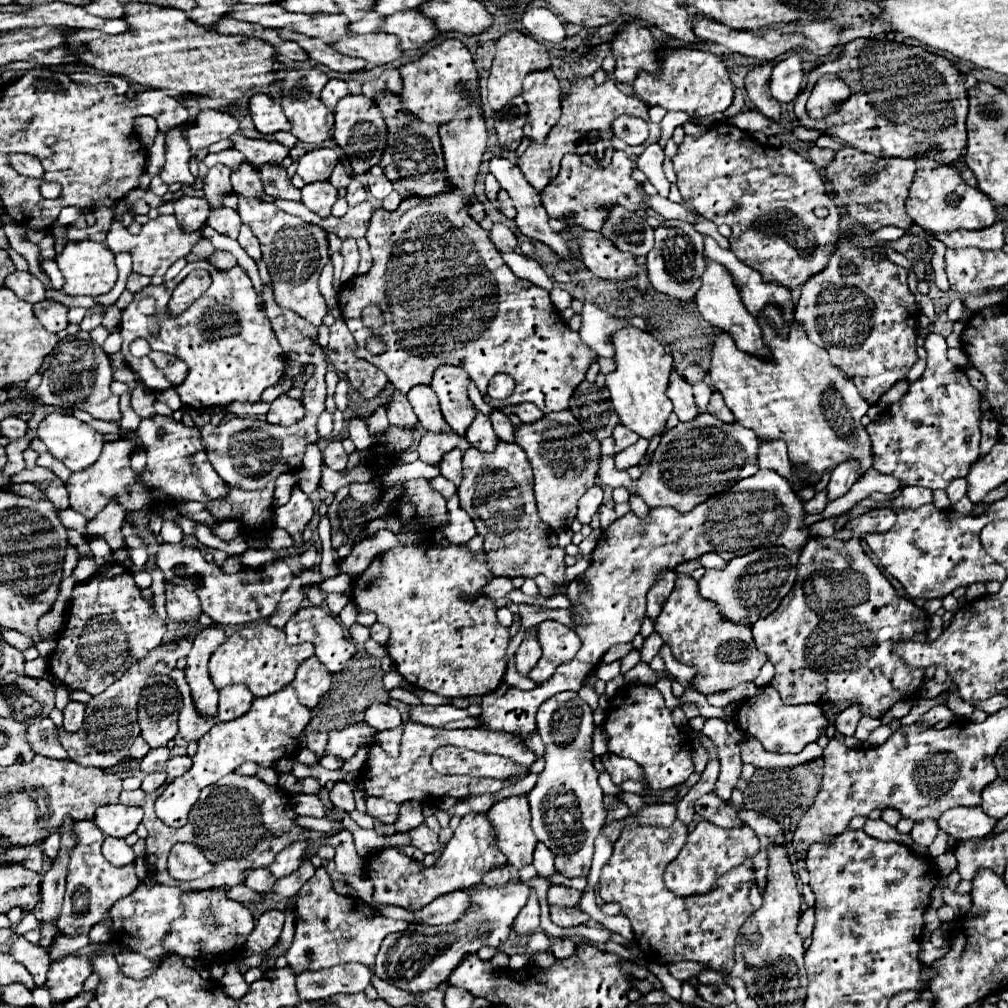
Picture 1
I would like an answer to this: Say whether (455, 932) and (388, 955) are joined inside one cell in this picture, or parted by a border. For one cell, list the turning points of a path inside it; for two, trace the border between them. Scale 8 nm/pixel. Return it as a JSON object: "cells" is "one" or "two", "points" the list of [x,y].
{"cells":"one","points":[[430,940]]}

